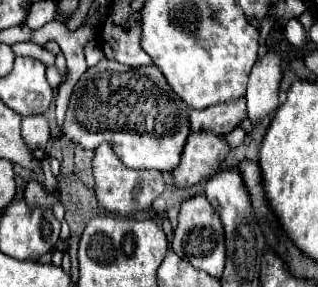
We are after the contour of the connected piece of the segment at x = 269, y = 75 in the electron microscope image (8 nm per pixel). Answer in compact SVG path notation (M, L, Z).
M266 53L256 61L248 77L246 89L246 111L252 123L260 123L278 107L278 85L282 79L280 53Z

